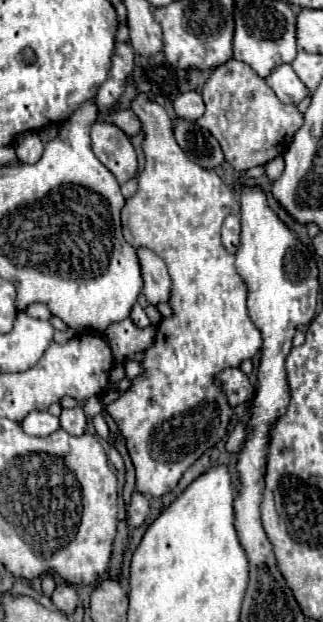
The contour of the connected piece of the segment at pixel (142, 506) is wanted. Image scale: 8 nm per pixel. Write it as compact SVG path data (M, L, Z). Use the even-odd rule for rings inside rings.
M135 492L131 498L131 506L127 508L127 516L129 516L131 526L135 526L135 528L141 526L149 516L149 500L143 494Z

